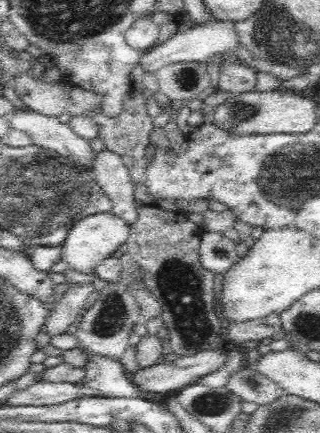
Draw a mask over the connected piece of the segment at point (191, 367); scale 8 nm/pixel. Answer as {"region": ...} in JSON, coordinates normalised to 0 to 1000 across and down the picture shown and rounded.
{"region":[[[647,808],[609,822],[566,824],[544,836],[438,850],[428,859],[400,861],[400,873],[438,903],[522,915],[681,855],[706,834],[709,822],[694,813]]]}

